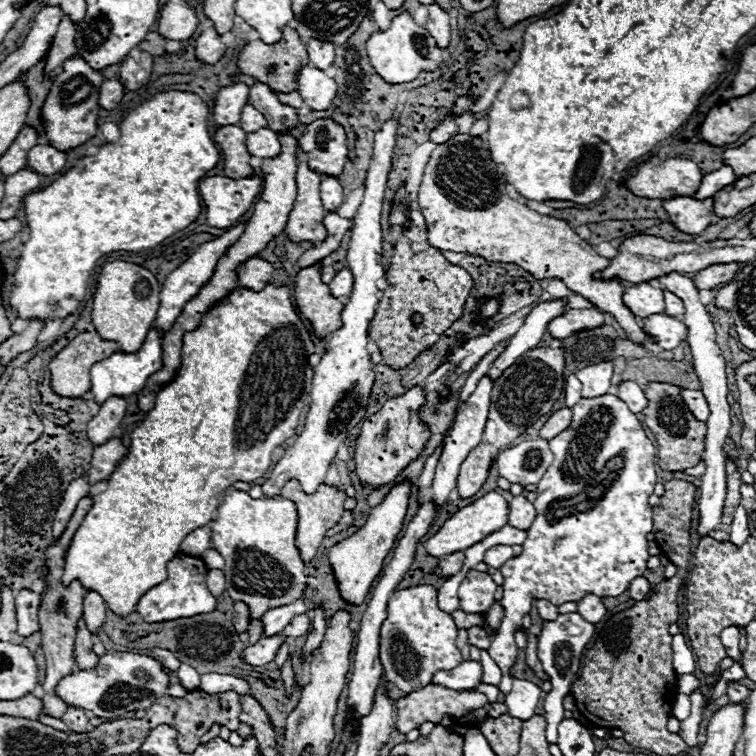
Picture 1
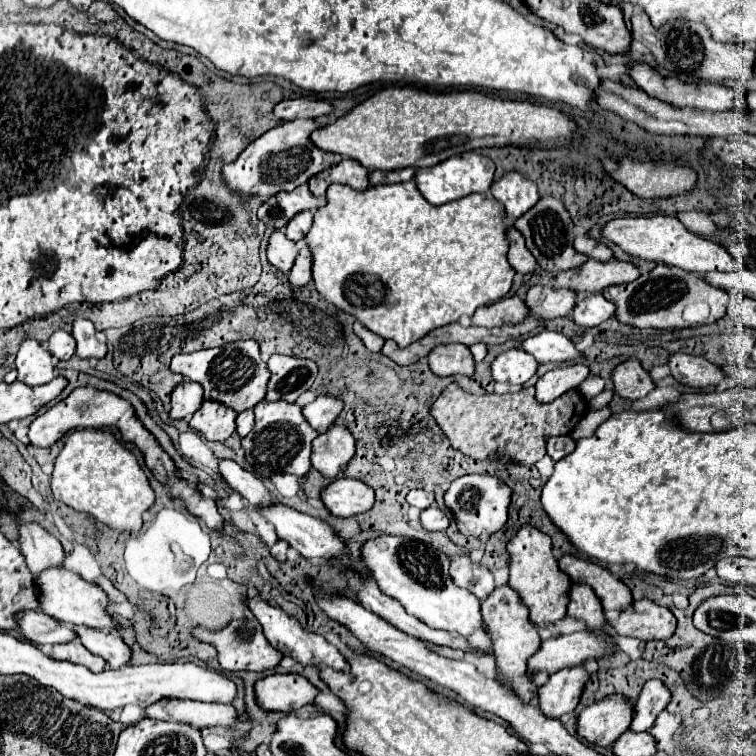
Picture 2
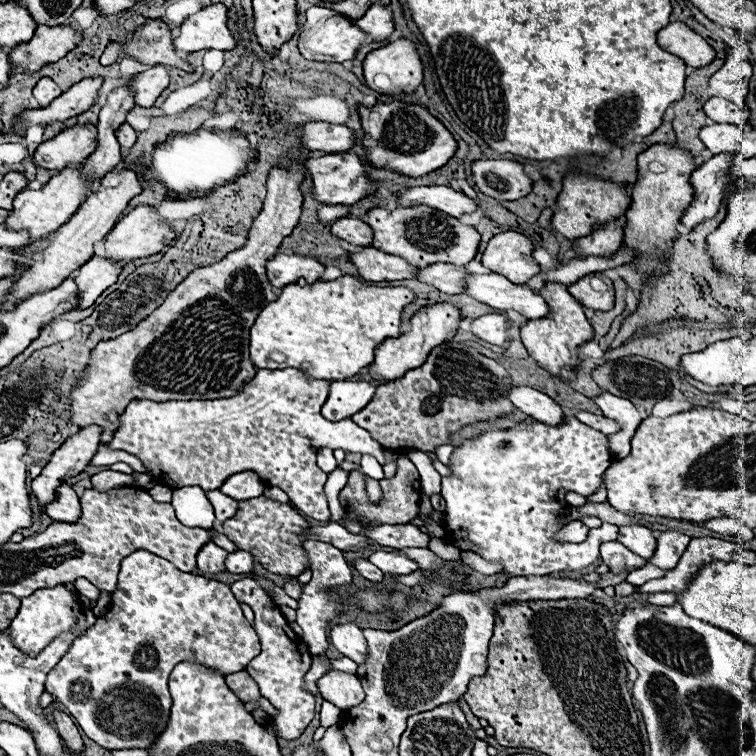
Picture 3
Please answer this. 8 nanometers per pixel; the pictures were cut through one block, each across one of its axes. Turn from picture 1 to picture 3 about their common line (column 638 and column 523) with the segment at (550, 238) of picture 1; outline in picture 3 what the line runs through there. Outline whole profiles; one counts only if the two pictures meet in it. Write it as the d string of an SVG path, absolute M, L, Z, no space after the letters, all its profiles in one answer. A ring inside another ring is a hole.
M544 284L538 292L542 292L542 296L548 300L550 308L552 308L552 316L544 318L544 320L528 320L520 332L522 332L522 342L530 354L530 358L548 374L566 380L562 376L562 370L574 372L576 366L580 364L578 358L578 348L586 342L592 340L594 330L590 326L590 322L586 320L582 306L566 292L564 284Z

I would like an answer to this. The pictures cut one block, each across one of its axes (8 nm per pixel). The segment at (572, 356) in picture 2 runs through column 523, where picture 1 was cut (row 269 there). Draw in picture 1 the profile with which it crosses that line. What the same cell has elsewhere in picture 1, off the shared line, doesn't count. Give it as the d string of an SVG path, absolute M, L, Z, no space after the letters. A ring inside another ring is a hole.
M342 268L334 280L328 284L330 286L330 292L334 298L340 298L340 296L348 296L352 292L352 286L354 286L354 278L350 274L348 268Z

